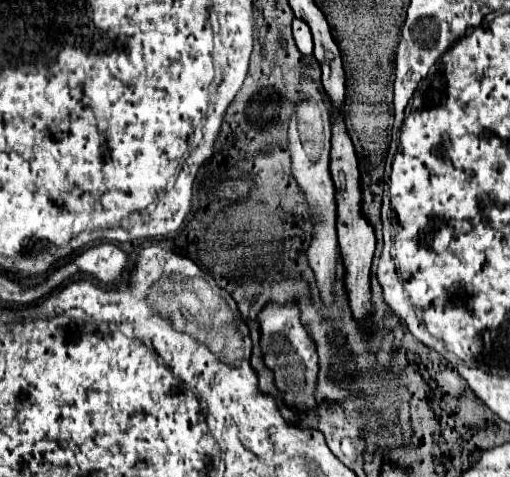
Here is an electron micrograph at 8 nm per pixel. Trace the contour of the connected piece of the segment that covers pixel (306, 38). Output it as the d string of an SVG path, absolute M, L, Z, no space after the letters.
M293 19L293 37L295 37L295 43L297 43L297 47L299 47L299 51L303 55L311 55L313 53L311 29L303 19Z

